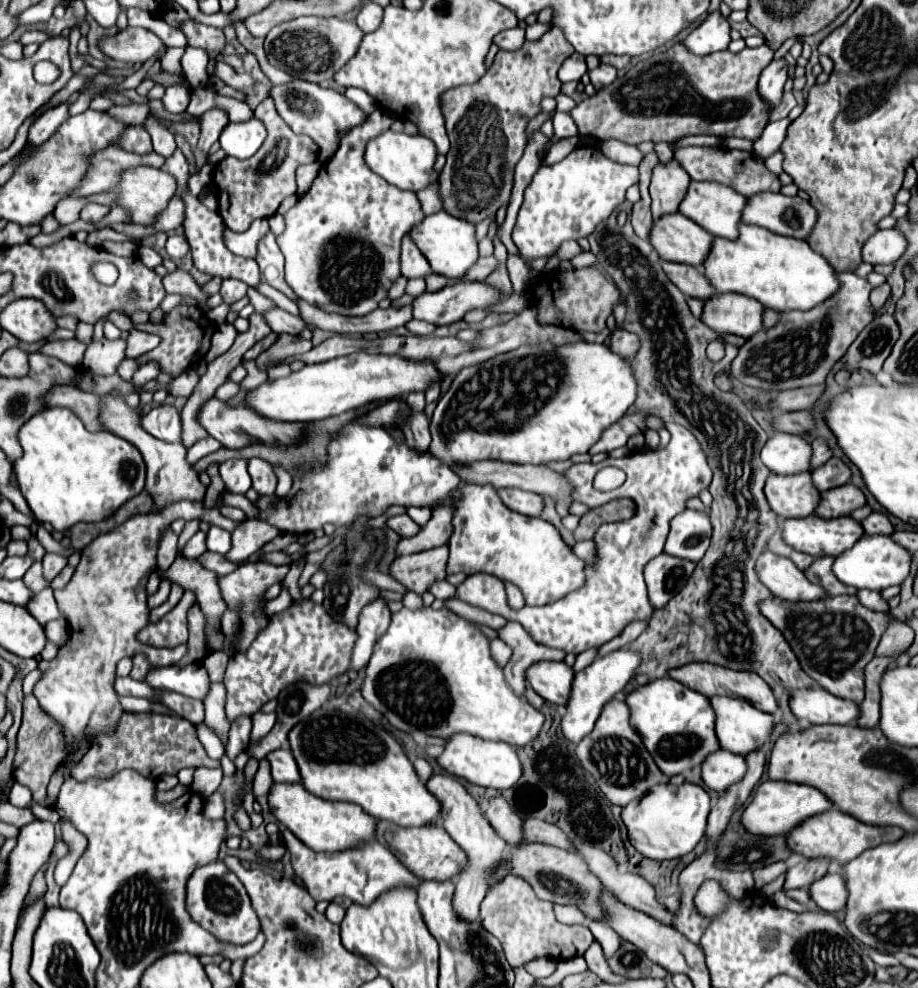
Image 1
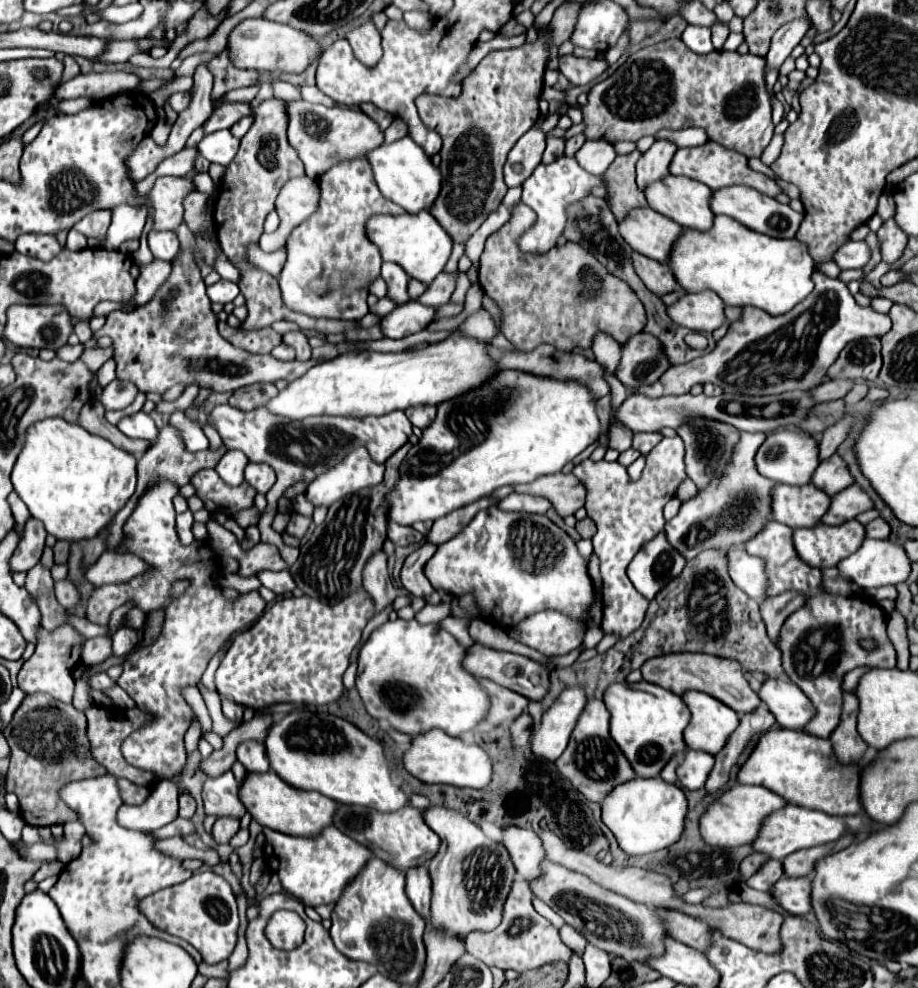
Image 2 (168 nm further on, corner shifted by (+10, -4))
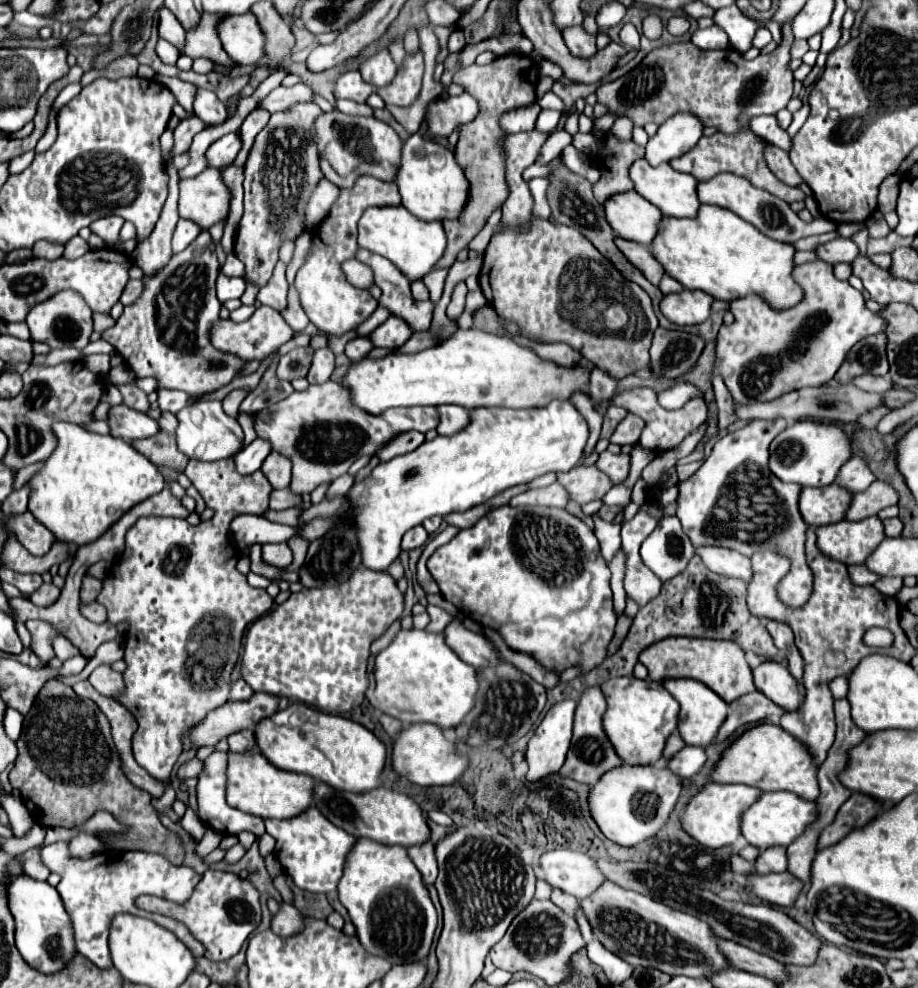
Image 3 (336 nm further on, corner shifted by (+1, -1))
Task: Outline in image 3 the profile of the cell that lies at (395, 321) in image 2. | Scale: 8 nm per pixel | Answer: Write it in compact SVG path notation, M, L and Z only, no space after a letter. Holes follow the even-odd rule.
M393 315L369 335L373 347L385 347L385 349L401 347L409 337L411 337L409 325L405 325L403 319L393 317Z

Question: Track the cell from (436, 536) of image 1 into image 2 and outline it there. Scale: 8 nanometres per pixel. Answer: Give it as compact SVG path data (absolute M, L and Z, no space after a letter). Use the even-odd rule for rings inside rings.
M480 498L480 500L472 502L472 504L466 504L466 506L450 512L450 514L438 518L438 520L434 522L432 530L428 532L426 542L436 544L436 546L442 544L442 542L448 542L448 540L454 538L458 532L462 532L462 528L472 520L472 516L476 516L476 512L480 512L480 510L492 506L492 504L496 504L496 500Z

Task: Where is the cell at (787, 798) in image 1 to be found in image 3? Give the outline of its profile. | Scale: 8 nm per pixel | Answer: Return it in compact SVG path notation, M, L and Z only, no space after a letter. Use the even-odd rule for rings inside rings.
M707 783L701 791L697 791L691 801L687 803L683 815L681 815L681 827L689 837L693 837L697 843L709 849L733 845L741 833L739 833L739 817L751 801L759 797L759 789L747 787L747 785L719 785L719 783Z

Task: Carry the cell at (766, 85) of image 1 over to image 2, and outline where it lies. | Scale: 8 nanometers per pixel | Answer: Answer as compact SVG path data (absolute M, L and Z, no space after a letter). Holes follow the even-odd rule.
M792 20L782 28L778 28L776 34L772 36L770 52L766 56L766 70L772 70L772 68L780 70L780 66L790 56L792 48L798 46L798 42L804 38L808 28L810 28L808 20Z

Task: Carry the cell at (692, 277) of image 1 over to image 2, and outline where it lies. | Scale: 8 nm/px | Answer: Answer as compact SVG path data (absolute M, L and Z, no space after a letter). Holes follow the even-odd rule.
M634 252L634 266L642 282L658 296L664 296L668 292L674 292L678 288L678 280L674 272L668 268L668 264L660 264L656 260L650 260L642 254Z

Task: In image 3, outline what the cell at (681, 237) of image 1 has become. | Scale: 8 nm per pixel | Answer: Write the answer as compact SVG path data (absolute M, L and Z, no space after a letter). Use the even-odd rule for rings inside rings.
M627 191L627 193L615 193L613 197L609 197L605 203L605 219L611 225L611 229L615 229L615 233L623 239L641 243L641 245L649 245L657 233L657 223L661 221L663 213L651 205L647 199L643 199L641 195L637 195L635 191Z

